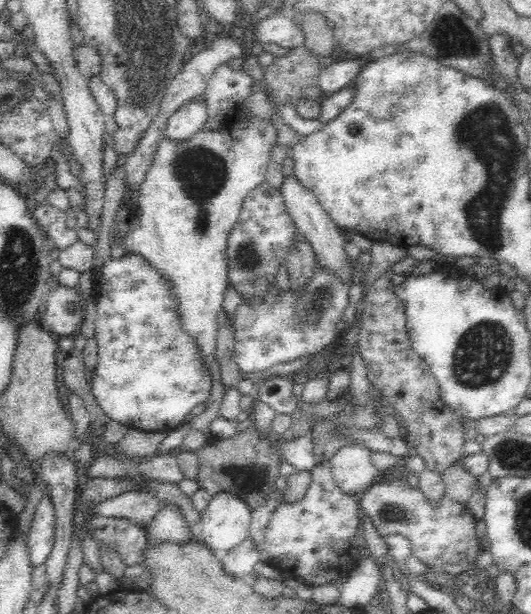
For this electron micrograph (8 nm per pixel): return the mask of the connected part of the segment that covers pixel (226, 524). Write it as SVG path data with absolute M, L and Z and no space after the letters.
M218 492L201 513L202 541L221 557L247 540L252 510L237 496Z

